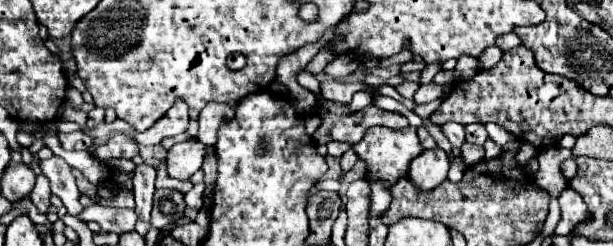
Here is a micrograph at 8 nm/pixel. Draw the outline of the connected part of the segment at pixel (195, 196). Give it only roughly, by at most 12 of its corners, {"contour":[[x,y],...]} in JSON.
{"contour":[[203,182],[184,195],[187,208],[203,208]]}

